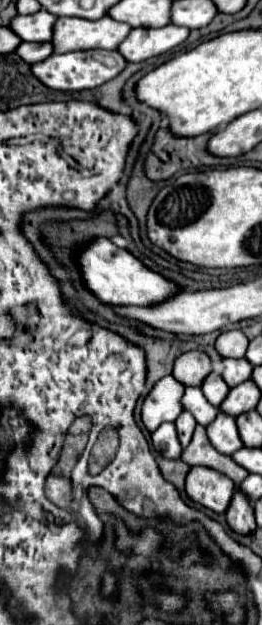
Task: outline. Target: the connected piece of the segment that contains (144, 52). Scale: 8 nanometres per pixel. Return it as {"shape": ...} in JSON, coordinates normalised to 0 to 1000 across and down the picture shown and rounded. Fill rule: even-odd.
{"shape":[[[622,42],[622,45],[508,45],[477,67],[462,67],[454,83],[485,99],[546,99],[561,93],[607,90],[691,67],[714,64],[721,45],[706,42]]]}

